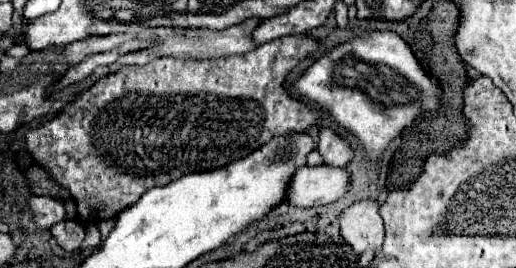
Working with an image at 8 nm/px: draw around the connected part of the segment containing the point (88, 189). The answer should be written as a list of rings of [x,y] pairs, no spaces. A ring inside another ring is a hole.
[[[295,34],[295,36],[287,36],[287,38],[279,38],[267,44],[257,46],[253,52],[249,54],[241,54],[241,56],[227,56],[227,58],[219,58],[219,60],[175,60],[175,58],[157,58],[145,66],[123,66],[119,68],[115,74],[101,78],[97,84],[93,84],[87,92],[83,92],[75,102],[67,104],[63,108],[63,112],[59,112],[53,120],[45,122],[43,126],[27,132],[27,148],[33,154],[33,158],[63,186],[71,192],[71,196],[77,202],[77,214],[79,218],[89,224],[89,222],[101,222],[107,218],[117,216],[121,210],[129,208],[131,204],[135,204],[143,192],[147,192],[153,186],[163,186],[169,184],[171,180],[177,180],[189,172],[201,172],[201,170],[211,170],[211,168],[219,168],[225,166],[233,160],[239,160],[243,156],[247,156],[249,152],[253,152],[255,148],[259,148],[261,144],[269,142],[273,136],[277,134],[289,134],[289,132],[301,132],[307,130],[309,126],[317,126],[321,122],[321,112],[313,110],[311,106],[303,104],[301,100],[295,100],[289,96],[289,92],[285,90],[283,82],[287,78],[287,74],[303,60],[307,58],[311,52],[315,52],[317,42],[309,36],[309,34]]]

